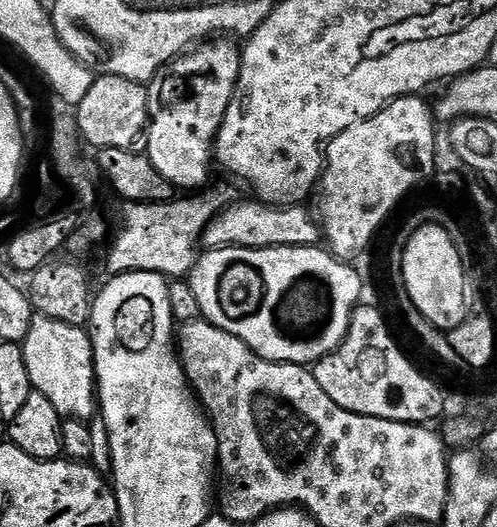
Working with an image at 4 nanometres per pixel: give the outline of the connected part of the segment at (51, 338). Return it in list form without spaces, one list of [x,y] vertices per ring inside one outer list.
[[[34,317],[31,332],[27,332],[25,341],[20,343],[20,348],[29,378],[33,382],[34,391],[47,396],[47,400],[51,400],[51,404],[55,404],[62,419],[89,420],[98,413],[99,399],[97,396],[97,374],[93,370],[93,342],[82,327],[63,324],[59,320],[50,318]]]

